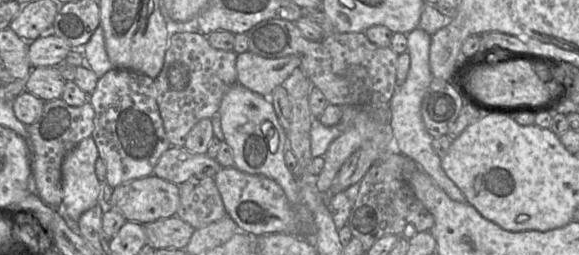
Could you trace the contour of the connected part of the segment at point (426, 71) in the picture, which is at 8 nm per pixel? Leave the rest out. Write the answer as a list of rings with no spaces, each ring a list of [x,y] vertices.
[[[420,27],[407,34],[407,53],[410,56],[410,67],[405,82],[396,88],[387,105],[389,111],[389,128],[395,141],[396,150],[413,159],[454,201],[467,203],[459,187],[447,176],[441,165],[441,158],[433,149],[433,137],[426,130],[421,115],[421,103],[433,79],[430,57],[431,35]]]

